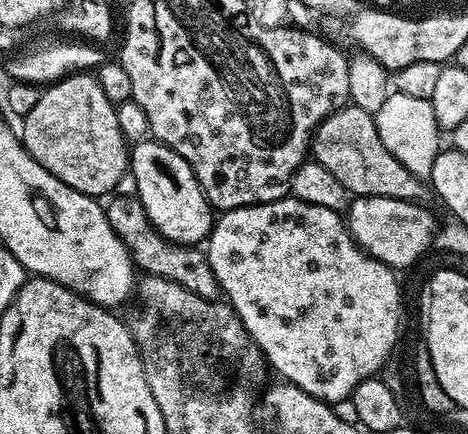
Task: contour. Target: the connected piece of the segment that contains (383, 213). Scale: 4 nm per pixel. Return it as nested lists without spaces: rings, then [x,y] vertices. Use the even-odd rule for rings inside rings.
[[[354,196],[347,210],[349,233],[364,253],[370,253],[394,271],[402,271],[415,264],[434,244],[439,221],[425,207],[424,204],[401,198]]]

